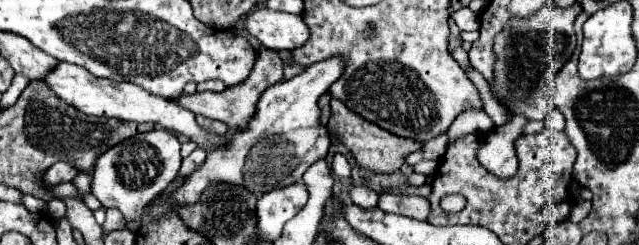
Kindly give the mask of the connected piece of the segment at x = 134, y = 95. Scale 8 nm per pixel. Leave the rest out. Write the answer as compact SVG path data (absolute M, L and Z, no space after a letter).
M59 63L45 77L45 83L51 87L53 93L57 93L59 99L67 101L69 105L77 107L79 111L83 111L87 115L113 117L113 119L137 121L137 123L151 121L151 123L161 125L163 129L175 133L175 135L185 135L187 139L197 143L197 147L205 149L207 153L211 153L213 149L225 147L225 141L229 141L229 135L213 135L213 133L207 133L205 129L201 129L195 121L195 115L189 109L181 107L177 101L151 95L145 89L141 89L139 85L133 85L133 83L127 83L127 81L117 83L117 81L109 81L109 79L97 79L89 71L85 71L77 65L71 65L71 63Z

